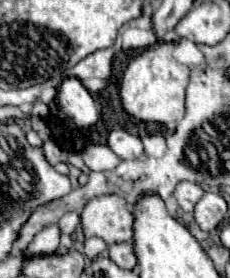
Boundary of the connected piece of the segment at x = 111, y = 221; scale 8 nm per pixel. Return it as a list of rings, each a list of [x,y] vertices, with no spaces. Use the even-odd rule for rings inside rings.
[[[117,193],[99,195],[91,199],[85,205],[85,211],[81,213],[81,225],[83,225],[85,237],[89,235],[101,237],[107,245],[131,241],[133,221],[135,217],[127,207],[127,201]]]

